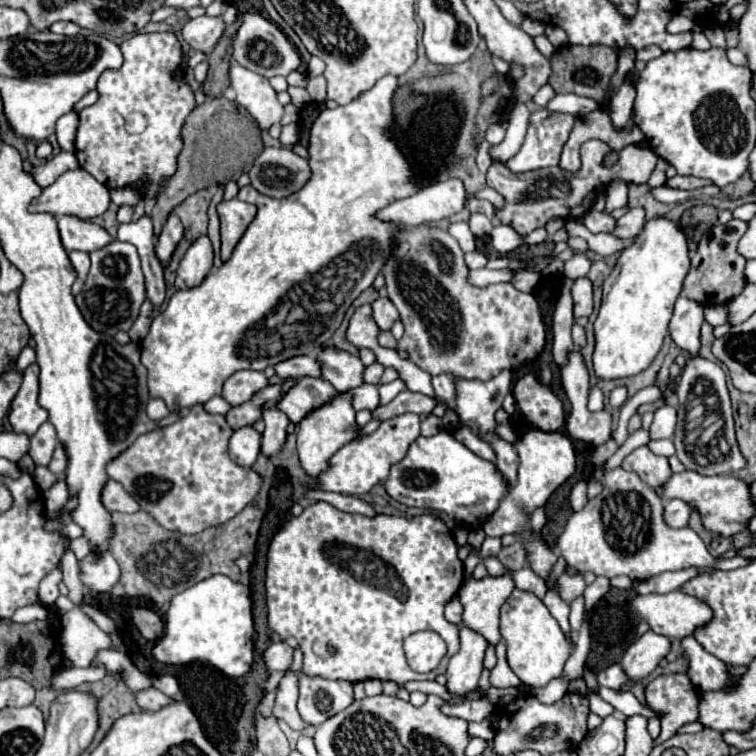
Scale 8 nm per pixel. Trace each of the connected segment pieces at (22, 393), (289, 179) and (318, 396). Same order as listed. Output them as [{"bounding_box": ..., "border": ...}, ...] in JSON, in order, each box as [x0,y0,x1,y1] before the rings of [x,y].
[{"bounding_box":[8,366,48,436],"border":[[[38,366],[24,370],[24,380],[8,412],[8,422],[16,434],[34,436],[34,432],[48,420],[46,410],[38,404]]]},{"bounding_box":[250,148,312,198],"border":[[[266,148],[250,170],[250,184],[264,196],[286,198],[298,192],[312,172],[304,158],[294,154],[290,148]]]},{"bounding_box":[278,378,340,424],"border":[[[300,378],[298,386],[290,390],[280,402],[278,408],[288,414],[288,418],[298,424],[302,418],[306,418],[312,410],[328,404],[332,398],[336,398],[340,392],[322,378]]]}]

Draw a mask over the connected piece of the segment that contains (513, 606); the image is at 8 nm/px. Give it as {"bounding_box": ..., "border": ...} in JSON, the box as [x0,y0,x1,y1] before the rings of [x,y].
{"bounding_box":[500,590,570,688],"border":[[[512,590],[500,610],[500,630],[508,646],[508,664],[514,674],[530,688],[542,688],[550,680],[560,678],[570,656],[570,644],[562,634],[556,618],[548,610],[540,610],[540,598],[530,592]]]}

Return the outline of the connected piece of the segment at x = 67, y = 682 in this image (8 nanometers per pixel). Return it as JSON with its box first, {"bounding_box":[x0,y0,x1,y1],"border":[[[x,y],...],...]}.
{"bounding_box":[50,666,106,690],"border":[[[104,666],[98,668],[72,668],[72,670],[58,670],[50,682],[52,690],[58,688],[76,688],[84,682],[98,682],[106,676]]]}

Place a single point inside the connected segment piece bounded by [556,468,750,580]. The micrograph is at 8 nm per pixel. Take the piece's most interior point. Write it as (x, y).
(590, 541)

